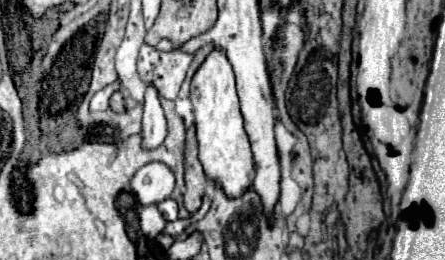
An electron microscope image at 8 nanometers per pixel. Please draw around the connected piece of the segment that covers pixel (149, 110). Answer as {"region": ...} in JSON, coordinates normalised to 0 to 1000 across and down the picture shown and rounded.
{"region":[[[344,323],[330,331],[326,354],[326,431],[321,431],[321,569],[326,577],[344,577],[353,569],[371,523],[375,523],[375,469],[371,469],[371,438],[357,392],[357,362],[353,338]]]}

